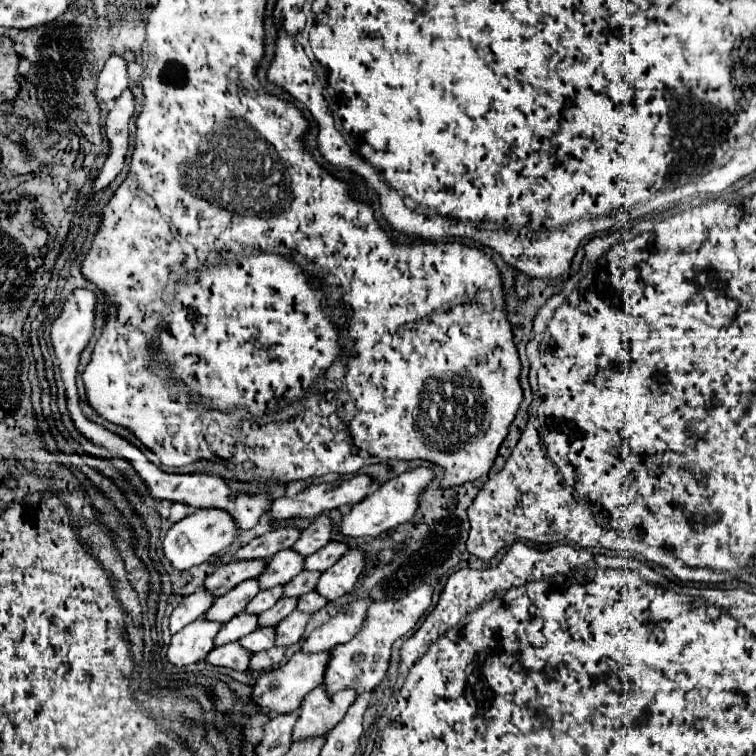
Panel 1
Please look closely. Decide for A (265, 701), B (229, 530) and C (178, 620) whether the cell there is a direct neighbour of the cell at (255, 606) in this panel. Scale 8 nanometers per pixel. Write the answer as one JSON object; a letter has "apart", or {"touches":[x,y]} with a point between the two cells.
{"A":"apart","B":"apart","C":"apart"}

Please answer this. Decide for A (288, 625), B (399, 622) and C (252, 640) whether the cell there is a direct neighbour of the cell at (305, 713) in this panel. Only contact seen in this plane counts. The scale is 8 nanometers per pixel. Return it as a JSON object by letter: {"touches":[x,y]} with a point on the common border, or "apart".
{"A":"apart","B":{"touches":[325,691]},"C":"apart"}

